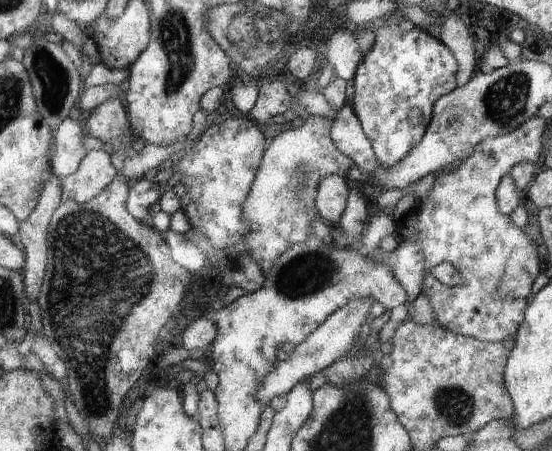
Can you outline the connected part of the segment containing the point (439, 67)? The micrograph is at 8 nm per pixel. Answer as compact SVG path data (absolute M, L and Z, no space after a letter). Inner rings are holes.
M384 23L375 32L375 41L371 49L362 54L360 64L355 70L352 80L354 96L351 109L364 136L370 141L375 159L382 166L392 166L402 160L410 149L422 138L431 117L433 104L456 87L456 61L450 51L420 28L413 28L408 33L400 35L396 25Z

